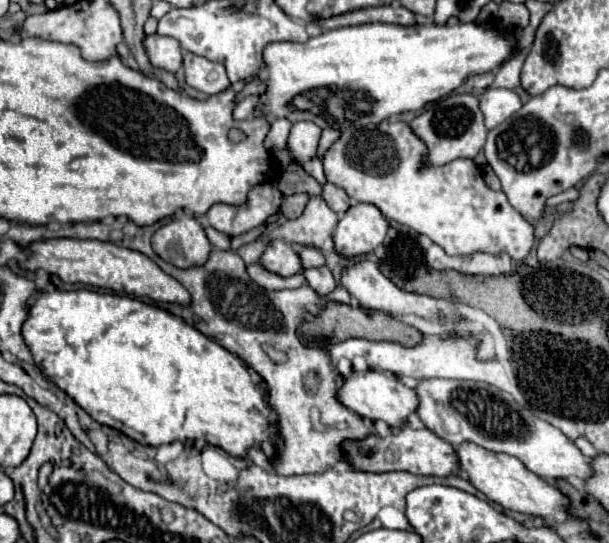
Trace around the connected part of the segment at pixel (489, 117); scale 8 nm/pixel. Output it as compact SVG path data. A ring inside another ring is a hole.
M488 88L484 94L480 94L480 110L484 114L484 122L488 130L502 124L508 116L512 116L520 108L522 102L514 90Z

